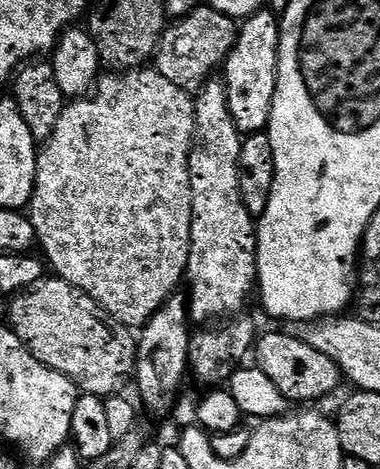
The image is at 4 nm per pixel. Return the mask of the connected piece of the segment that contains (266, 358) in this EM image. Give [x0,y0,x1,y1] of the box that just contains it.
[255,331,343,405]

